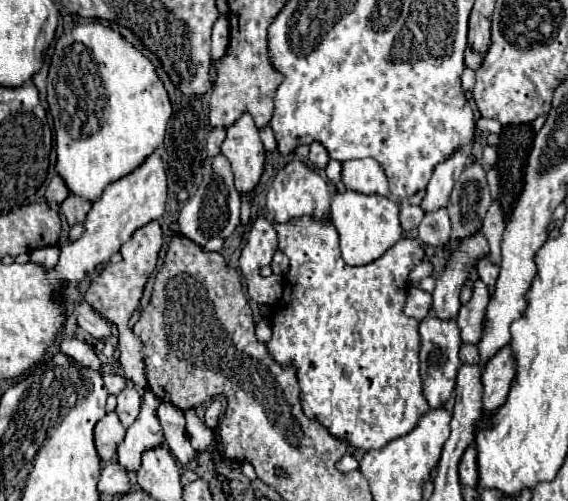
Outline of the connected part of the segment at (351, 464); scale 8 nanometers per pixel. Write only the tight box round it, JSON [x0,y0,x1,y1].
[336,454,360,472]

